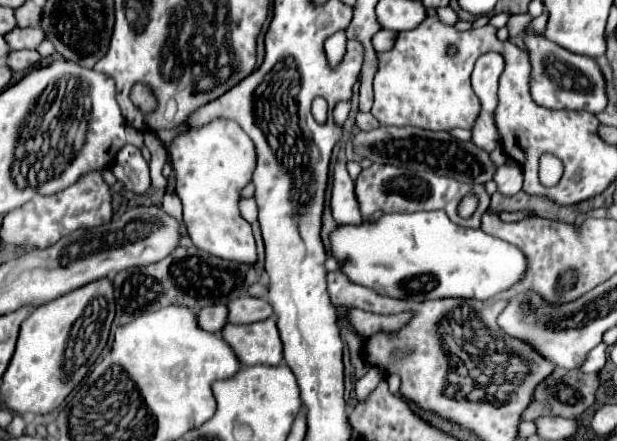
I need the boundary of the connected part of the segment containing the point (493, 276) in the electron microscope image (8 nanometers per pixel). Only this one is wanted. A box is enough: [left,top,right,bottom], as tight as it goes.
[330,212,528,302]

